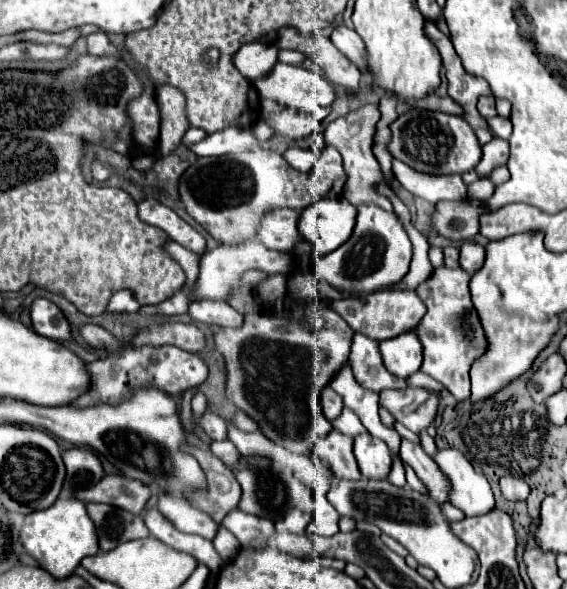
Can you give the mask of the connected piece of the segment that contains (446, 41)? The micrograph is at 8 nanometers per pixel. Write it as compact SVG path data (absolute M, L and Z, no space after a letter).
M430 20L424 22L424 34L430 38L430 42L438 48L442 56L442 64L446 68L448 78L448 96L466 110L466 120L470 122L472 128L486 128L484 118L476 110L476 102L480 96L492 96L488 82L482 80L480 76L470 74L462 66L462 60L458 58L450 38L442 34L434 22Z

